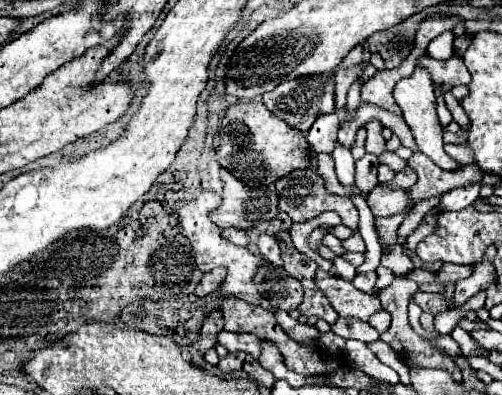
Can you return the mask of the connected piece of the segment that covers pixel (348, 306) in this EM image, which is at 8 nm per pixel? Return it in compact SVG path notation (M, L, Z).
M316 271L316 285L320 291L324 291L332 309L340 317L358 317L362 321L368 321L370 315L382 309L380 299L376 295L362 293L350 281L334 277L328 271Z

